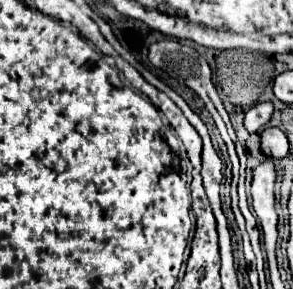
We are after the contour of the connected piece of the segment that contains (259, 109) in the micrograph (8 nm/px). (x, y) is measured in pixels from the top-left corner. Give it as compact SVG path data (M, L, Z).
M258 103L258 105L252 105L244 117L244 127L248 129L248 133L258 133L272 117L272 103Z

